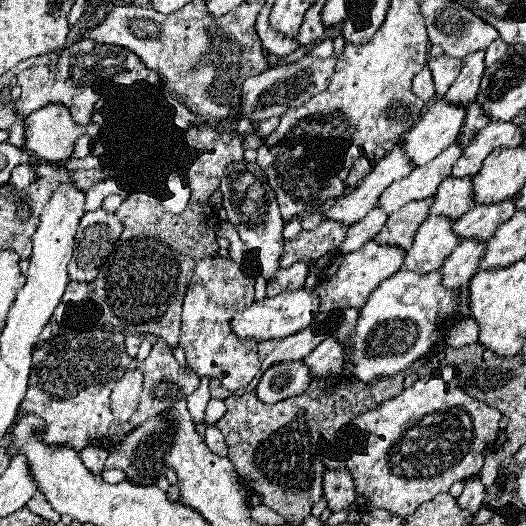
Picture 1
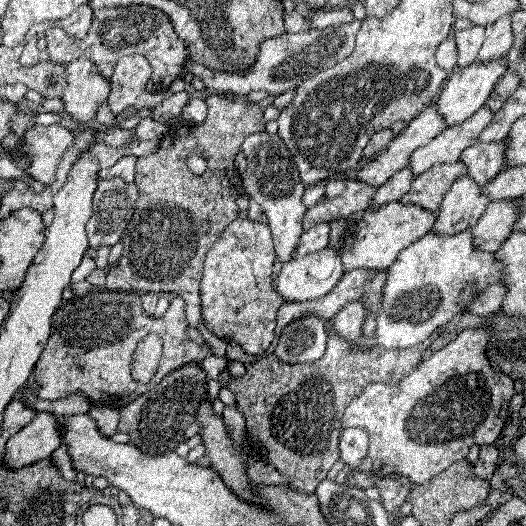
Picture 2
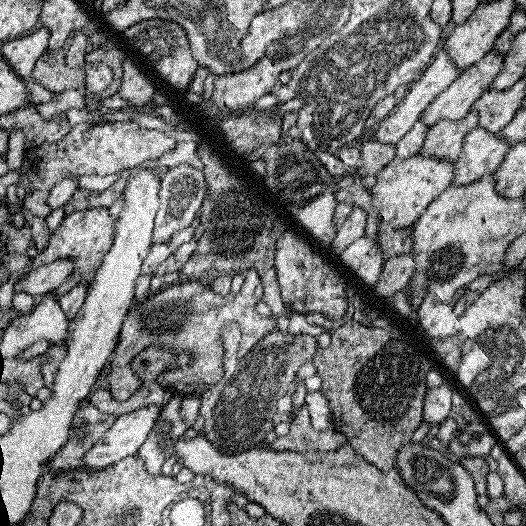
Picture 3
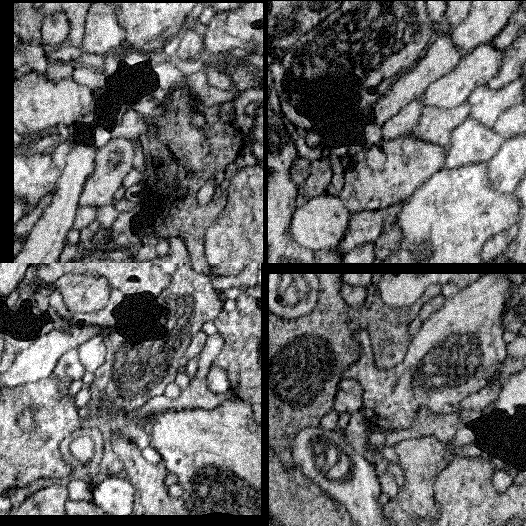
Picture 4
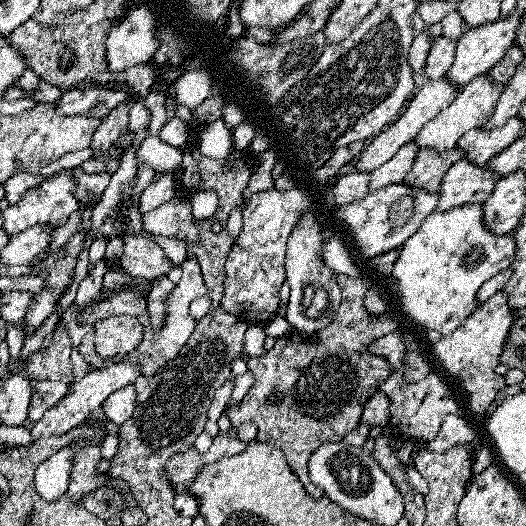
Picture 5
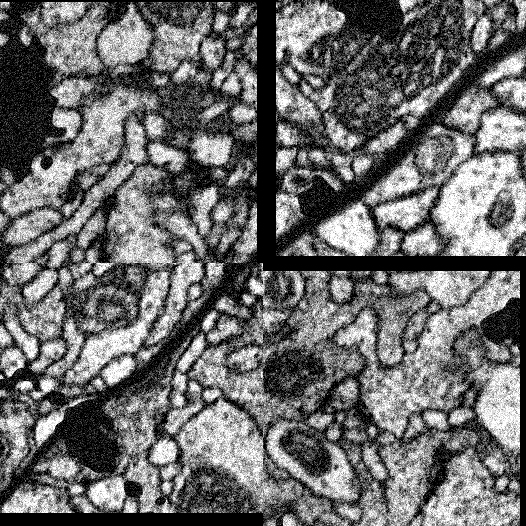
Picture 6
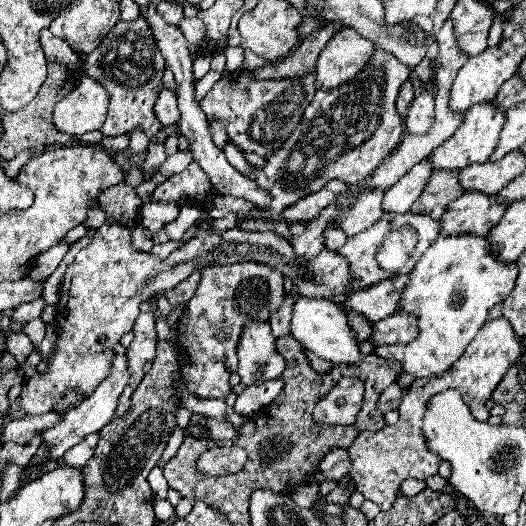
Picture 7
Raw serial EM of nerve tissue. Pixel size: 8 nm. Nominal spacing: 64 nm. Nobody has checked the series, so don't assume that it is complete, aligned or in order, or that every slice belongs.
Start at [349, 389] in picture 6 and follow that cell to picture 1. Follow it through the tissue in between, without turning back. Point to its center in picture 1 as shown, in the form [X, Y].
[340, 494]

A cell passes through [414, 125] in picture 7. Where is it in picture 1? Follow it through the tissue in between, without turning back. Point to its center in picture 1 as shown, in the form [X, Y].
[445, 70]

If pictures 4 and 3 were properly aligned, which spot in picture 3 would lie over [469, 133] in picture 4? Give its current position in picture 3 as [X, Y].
[485, 136]

